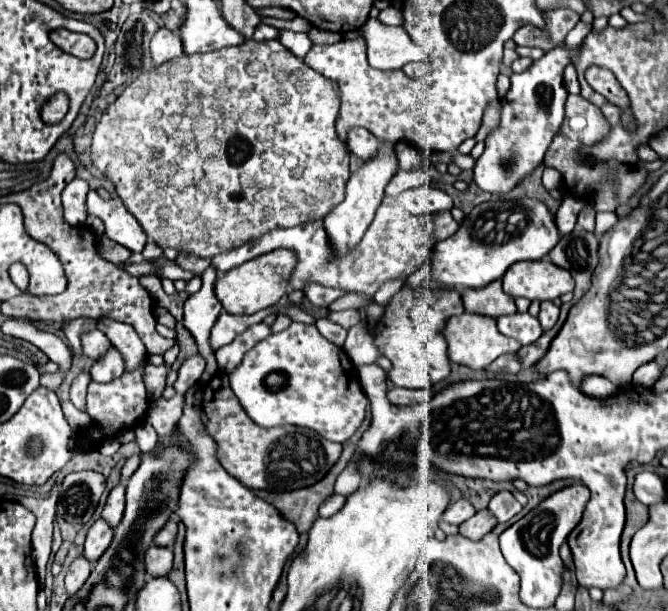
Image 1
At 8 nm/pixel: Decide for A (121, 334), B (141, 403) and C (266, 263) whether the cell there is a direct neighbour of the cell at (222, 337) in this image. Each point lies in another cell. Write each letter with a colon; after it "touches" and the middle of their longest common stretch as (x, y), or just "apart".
A: apart
B: apart
C: touches (246, 313)

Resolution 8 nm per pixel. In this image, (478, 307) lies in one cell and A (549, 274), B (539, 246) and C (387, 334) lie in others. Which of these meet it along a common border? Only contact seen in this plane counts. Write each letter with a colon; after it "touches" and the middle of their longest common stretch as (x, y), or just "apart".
A: touches (505, 291)
B: touches (481, 287)
C: touches (462, 302)

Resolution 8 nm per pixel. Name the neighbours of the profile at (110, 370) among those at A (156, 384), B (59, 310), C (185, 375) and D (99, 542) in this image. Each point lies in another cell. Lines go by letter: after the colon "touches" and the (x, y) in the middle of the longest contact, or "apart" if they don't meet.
A: apart
B: apart
C: apart
D: apart

